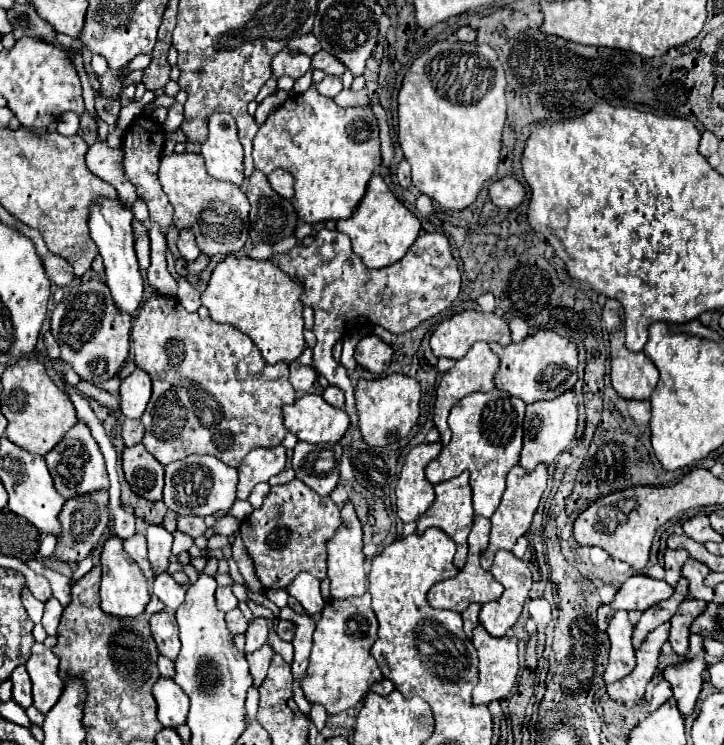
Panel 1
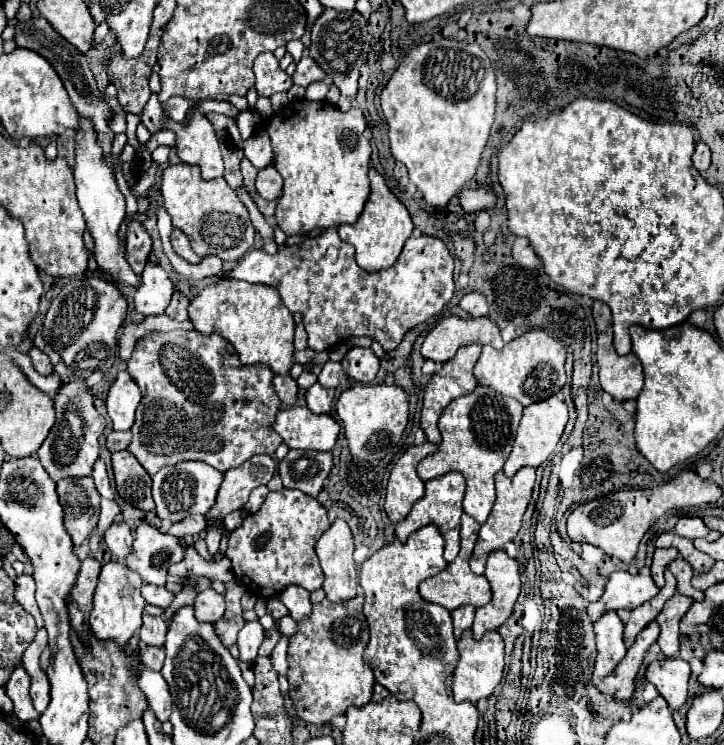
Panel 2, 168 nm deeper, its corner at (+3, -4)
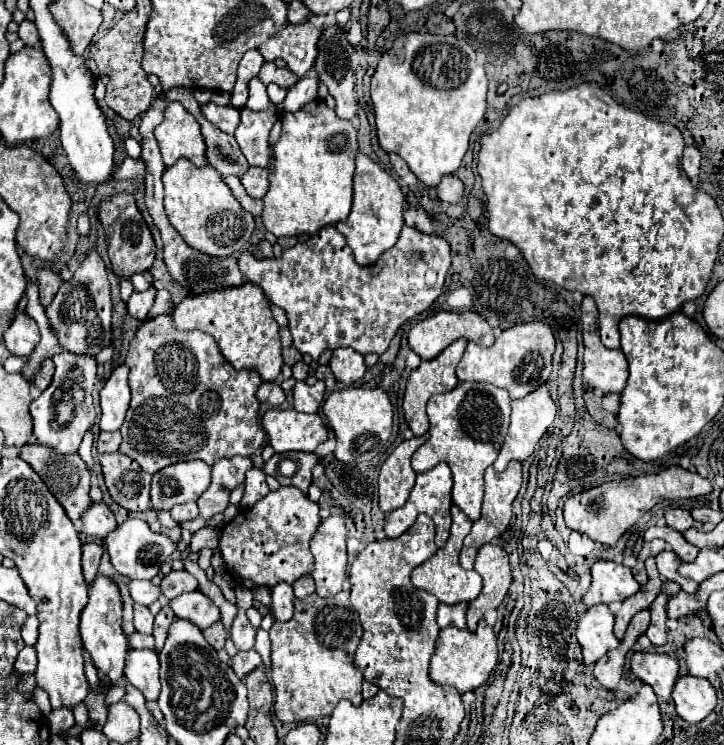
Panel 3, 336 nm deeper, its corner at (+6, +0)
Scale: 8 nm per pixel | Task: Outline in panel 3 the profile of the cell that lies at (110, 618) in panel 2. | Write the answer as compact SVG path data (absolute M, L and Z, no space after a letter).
M96 577L90 587L90 601L80 613L80 635L86 651L90 653L96 669L104 673L112 685L122 679L124 661L126 661L126 637L122 633L122 595L120 587L112 577Z

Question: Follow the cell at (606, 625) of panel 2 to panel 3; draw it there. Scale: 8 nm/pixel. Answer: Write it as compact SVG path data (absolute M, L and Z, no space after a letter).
M594 605L584 617L578 617L576 637L582 645L586 665L594 665L602 655L618 647L620 641L614 637L614 613L608 605Z

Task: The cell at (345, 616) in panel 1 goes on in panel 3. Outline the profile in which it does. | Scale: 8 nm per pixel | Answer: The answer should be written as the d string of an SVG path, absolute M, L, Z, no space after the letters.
M340 591L328 599L312 593L306 599L296 599L294 607L294 617L290 621L274 621L270 629L270 681L276 691L276 719L284 723L316 721L318 717L328 717L340 699L360 705L364 675L354 665L354 651L362 639L362 625L358 611L350 603L350 593Z

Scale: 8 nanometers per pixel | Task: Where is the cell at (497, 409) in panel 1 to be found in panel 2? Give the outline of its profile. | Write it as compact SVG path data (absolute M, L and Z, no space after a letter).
M477 385L471 393L453 399L439 417L439 431L443 435L439 449L417 465L419 479L429 481L443 473L459 471L467 481L463 511L477 523L485 523L495 503L493 477L511 453L515 431L521 421L521 411L523 405L517 399L505 397L483 385Z

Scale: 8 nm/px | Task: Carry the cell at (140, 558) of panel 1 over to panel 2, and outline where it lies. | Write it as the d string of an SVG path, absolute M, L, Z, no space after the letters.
M113 523L105 533L103 533L105 545L111 549L113 555L117 555L121 561L129 555L131 543L133 543L133 533L127 527L127 523Z

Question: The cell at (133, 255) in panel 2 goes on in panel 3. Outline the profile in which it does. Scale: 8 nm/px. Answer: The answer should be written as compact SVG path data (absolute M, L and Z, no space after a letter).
M124 193L124 195L114 195L114 197L106 199L100 205L100 223L108 237L108 255L110 255L112 269L116 275L130 277L134 273L144 273L152 267L154 251L156 251L154 239L150 235L146 221L142 219L132 195Z

